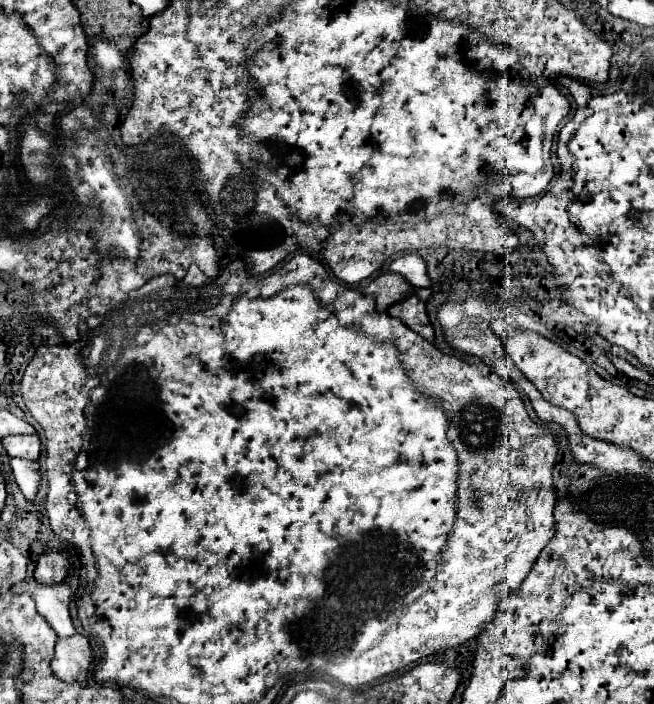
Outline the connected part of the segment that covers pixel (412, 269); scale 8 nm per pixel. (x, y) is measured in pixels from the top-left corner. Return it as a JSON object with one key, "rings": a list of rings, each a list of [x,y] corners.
{"rings":[[[404,254],[390,264],[390,272],[402,274],[416,288],[430,288],[426,262],[418,254]]]}

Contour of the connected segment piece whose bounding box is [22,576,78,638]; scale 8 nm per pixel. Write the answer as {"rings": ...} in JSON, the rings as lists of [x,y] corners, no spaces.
{"rings":[[[66,578],[68,582],[60,586],[44,586],[38,582],[24,582],[22,588],[32,596],[36,602],[36,610],[40,616],[44,616],[50,626],[56,630],[60,638],[74,636],[74,624],[70,618],[70,598],[74,596],[78,588],[78,578]]]}

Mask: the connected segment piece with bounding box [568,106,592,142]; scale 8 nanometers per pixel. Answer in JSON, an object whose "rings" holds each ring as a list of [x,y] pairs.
{"rings":[[[588,106],[582,108],[578,107],[576,109],[574,117],[571,119],[572,128],[570,128],[570,130],[572,130],[572,132],[570,132],[570,136],[568,136],[568,142],[572,140],[572,136],[574,136],[574,132],[578,130],[578,126],[580,126],[580,122],[582,122],[582,120],[586,120],[586,118],[588,118],[590,114],[592,114],[592,108],[589,108]]]}

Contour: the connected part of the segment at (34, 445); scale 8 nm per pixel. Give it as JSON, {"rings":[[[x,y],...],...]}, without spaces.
{"rings":[[[32,434],[32,436],[6,436],[2,440],[2,444],[12,458],[38,460],[38,456],[40,456],[40,440],[36,434]]]}

